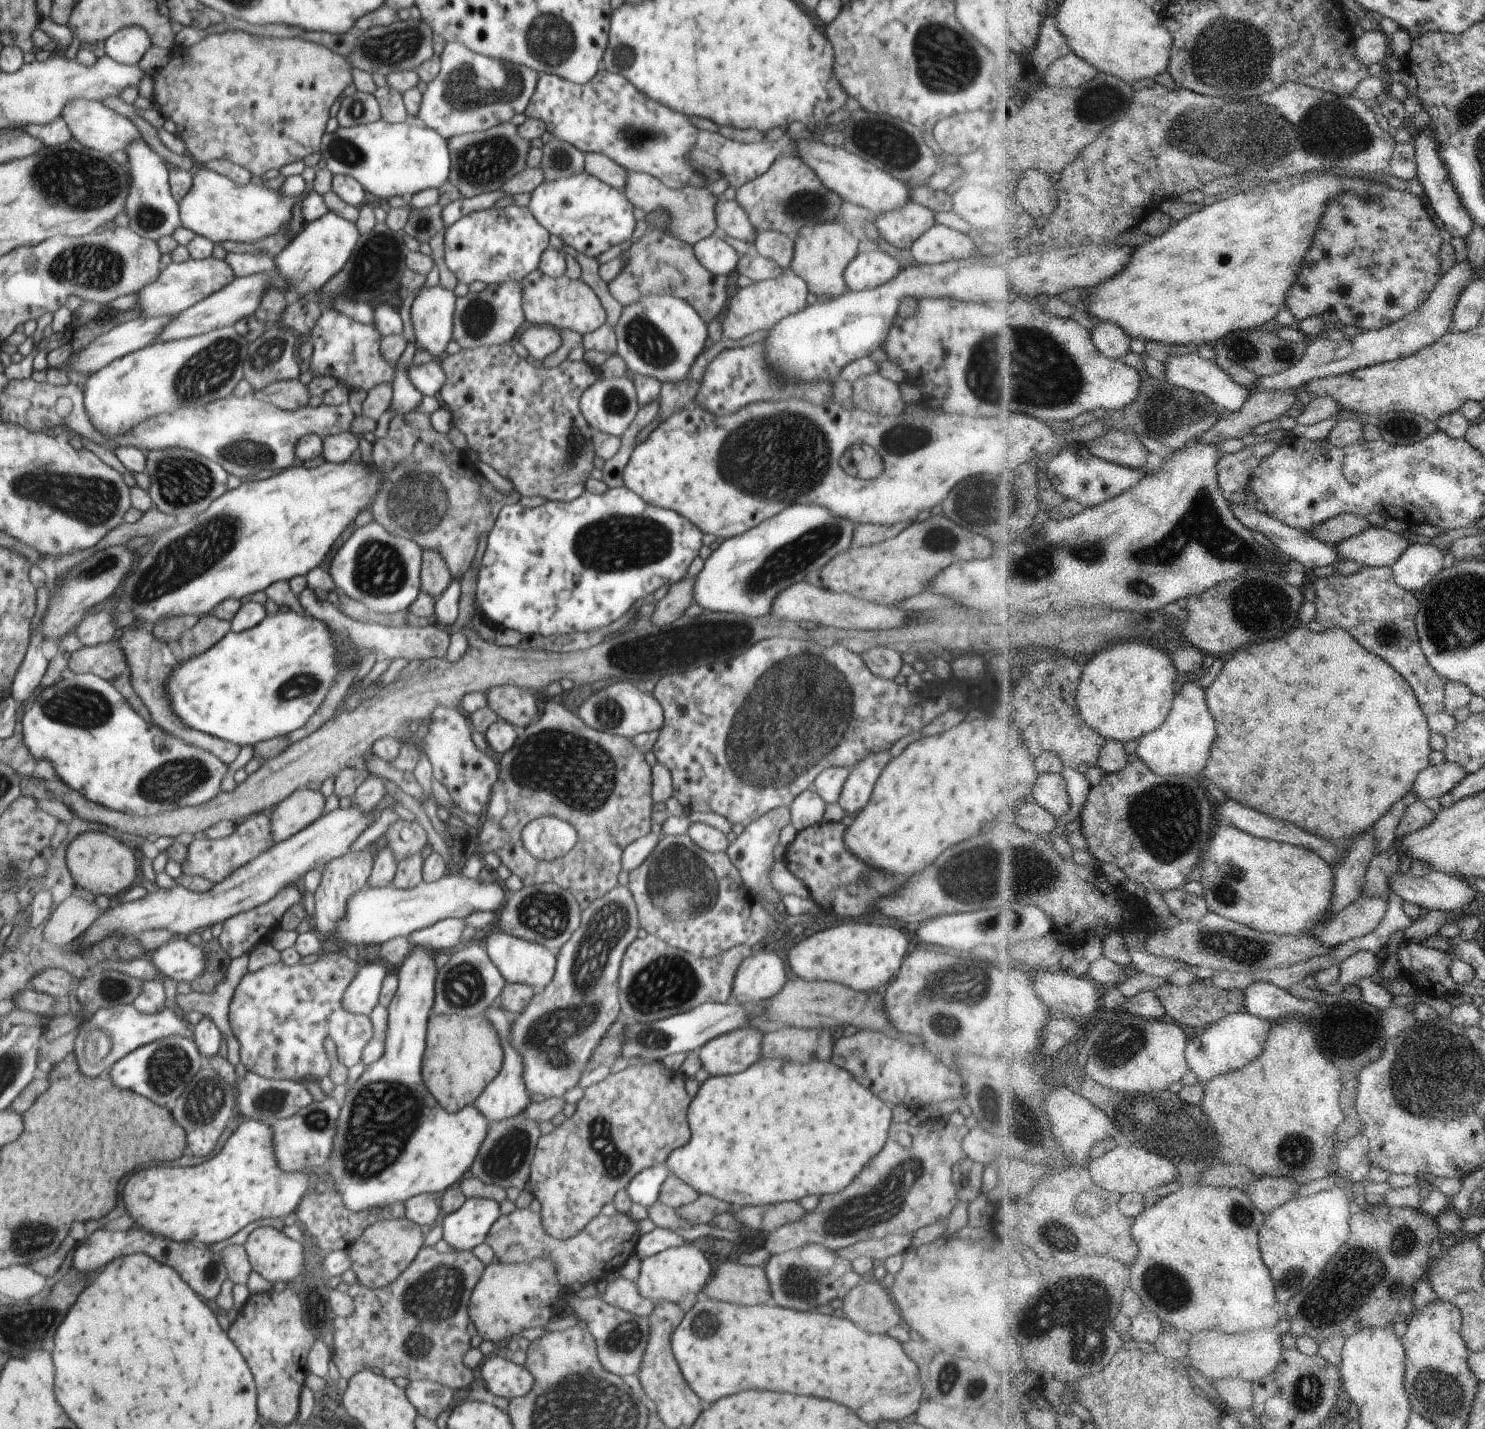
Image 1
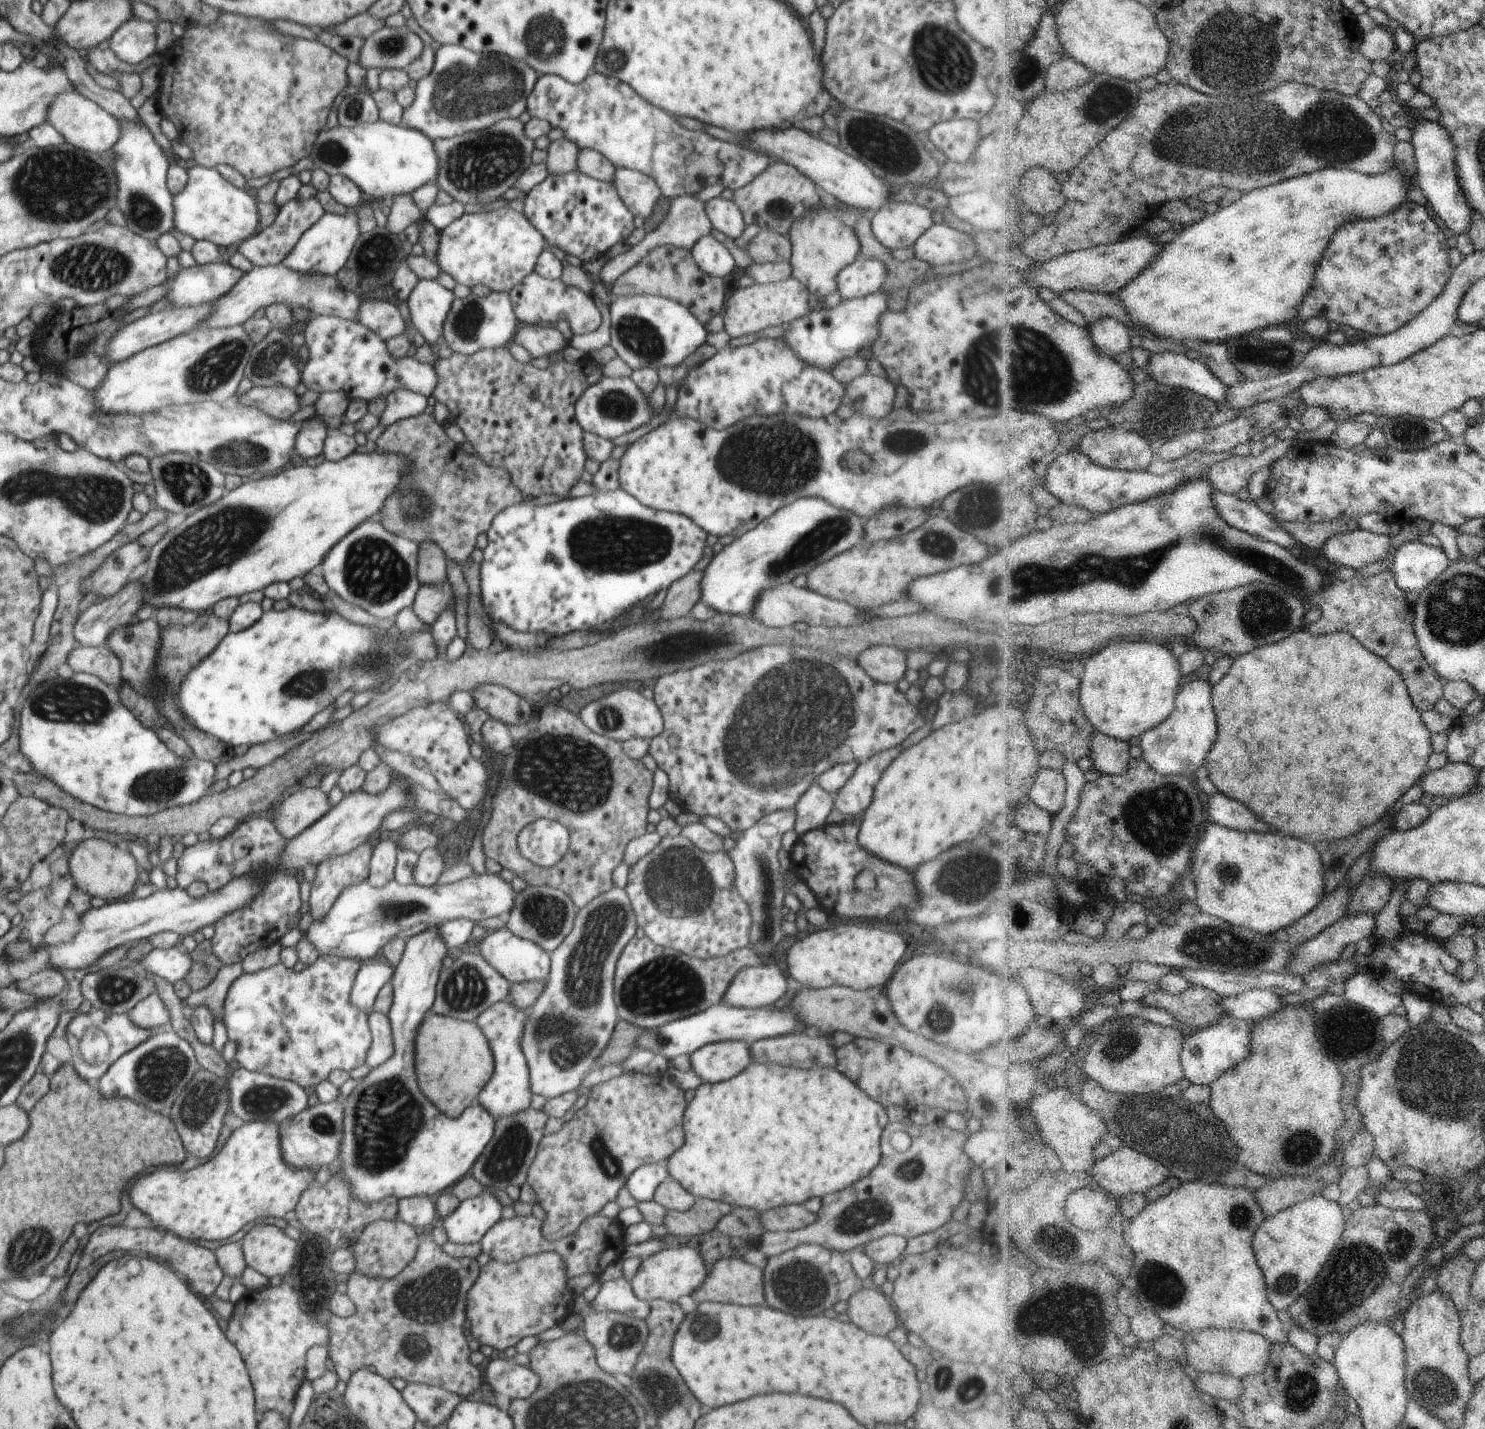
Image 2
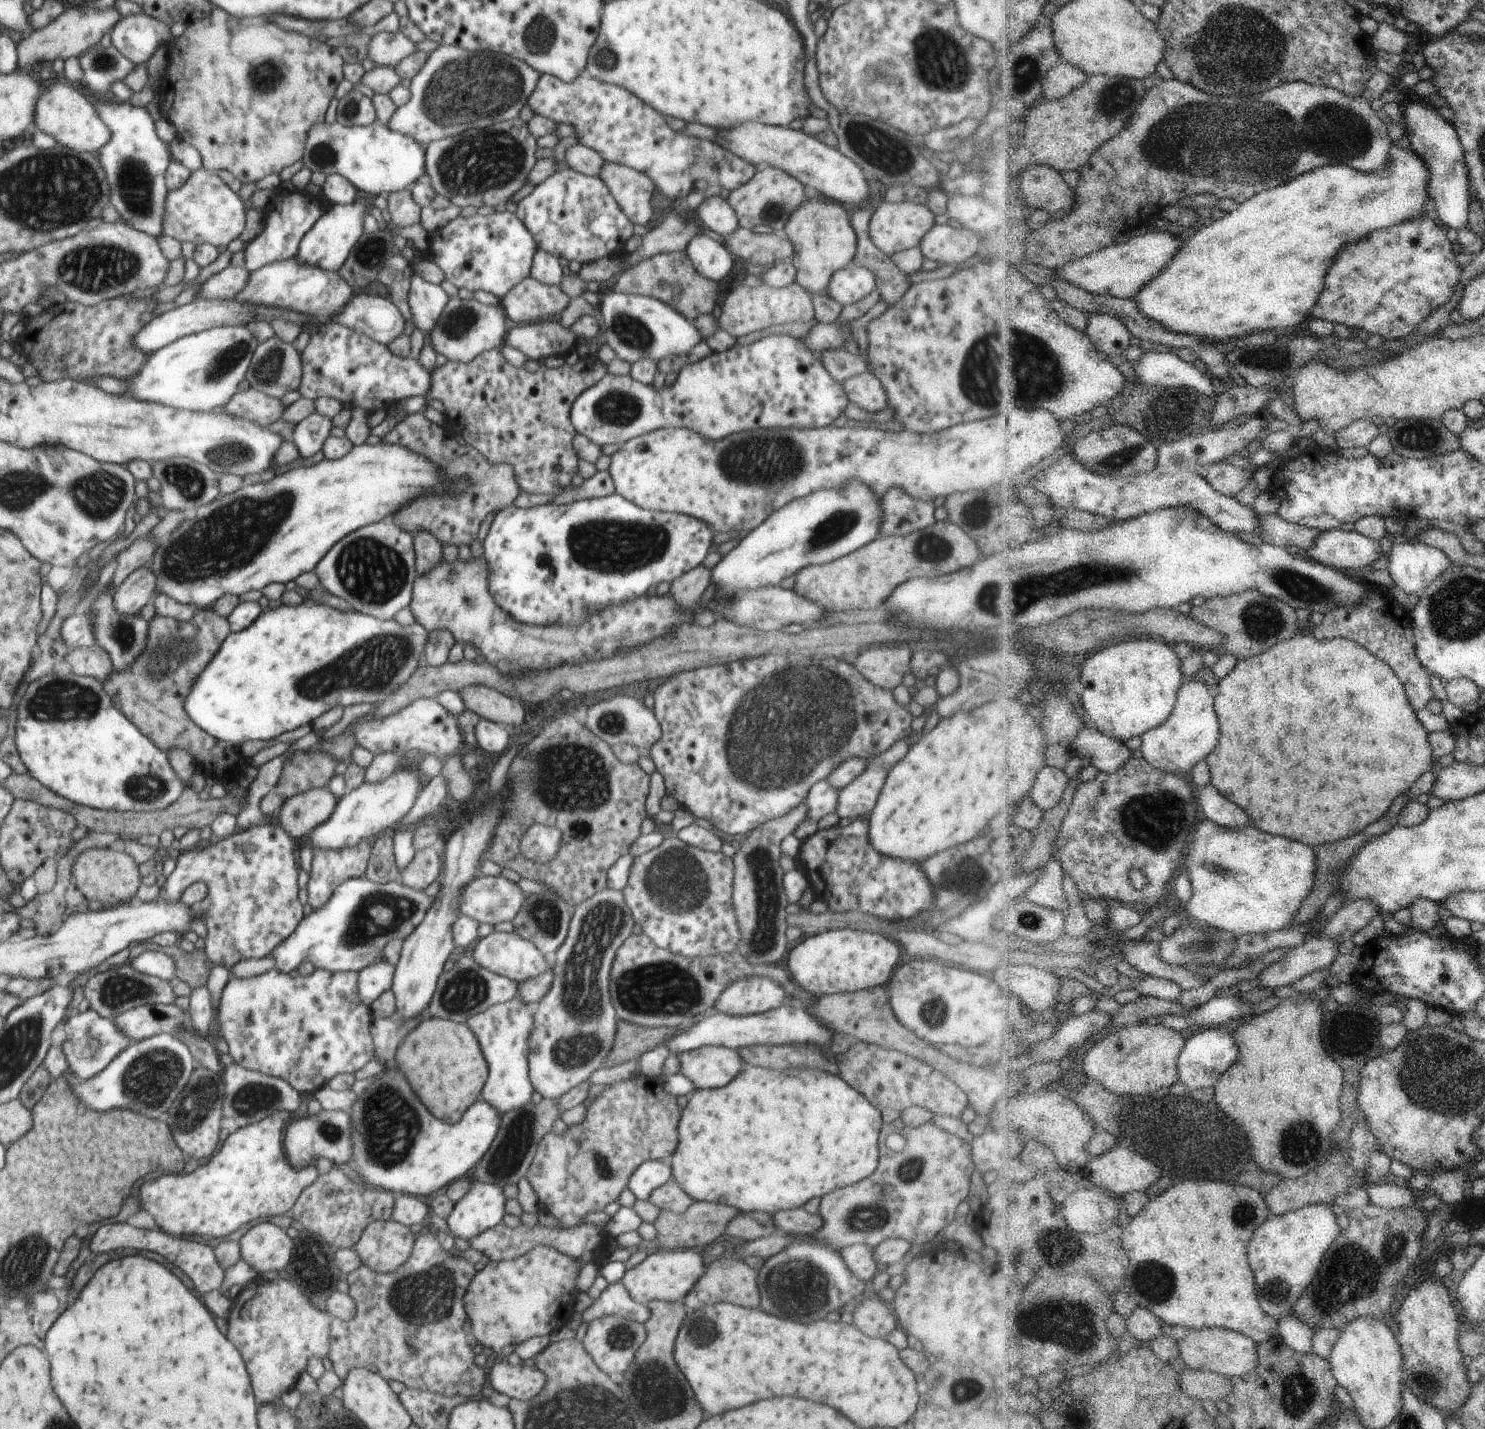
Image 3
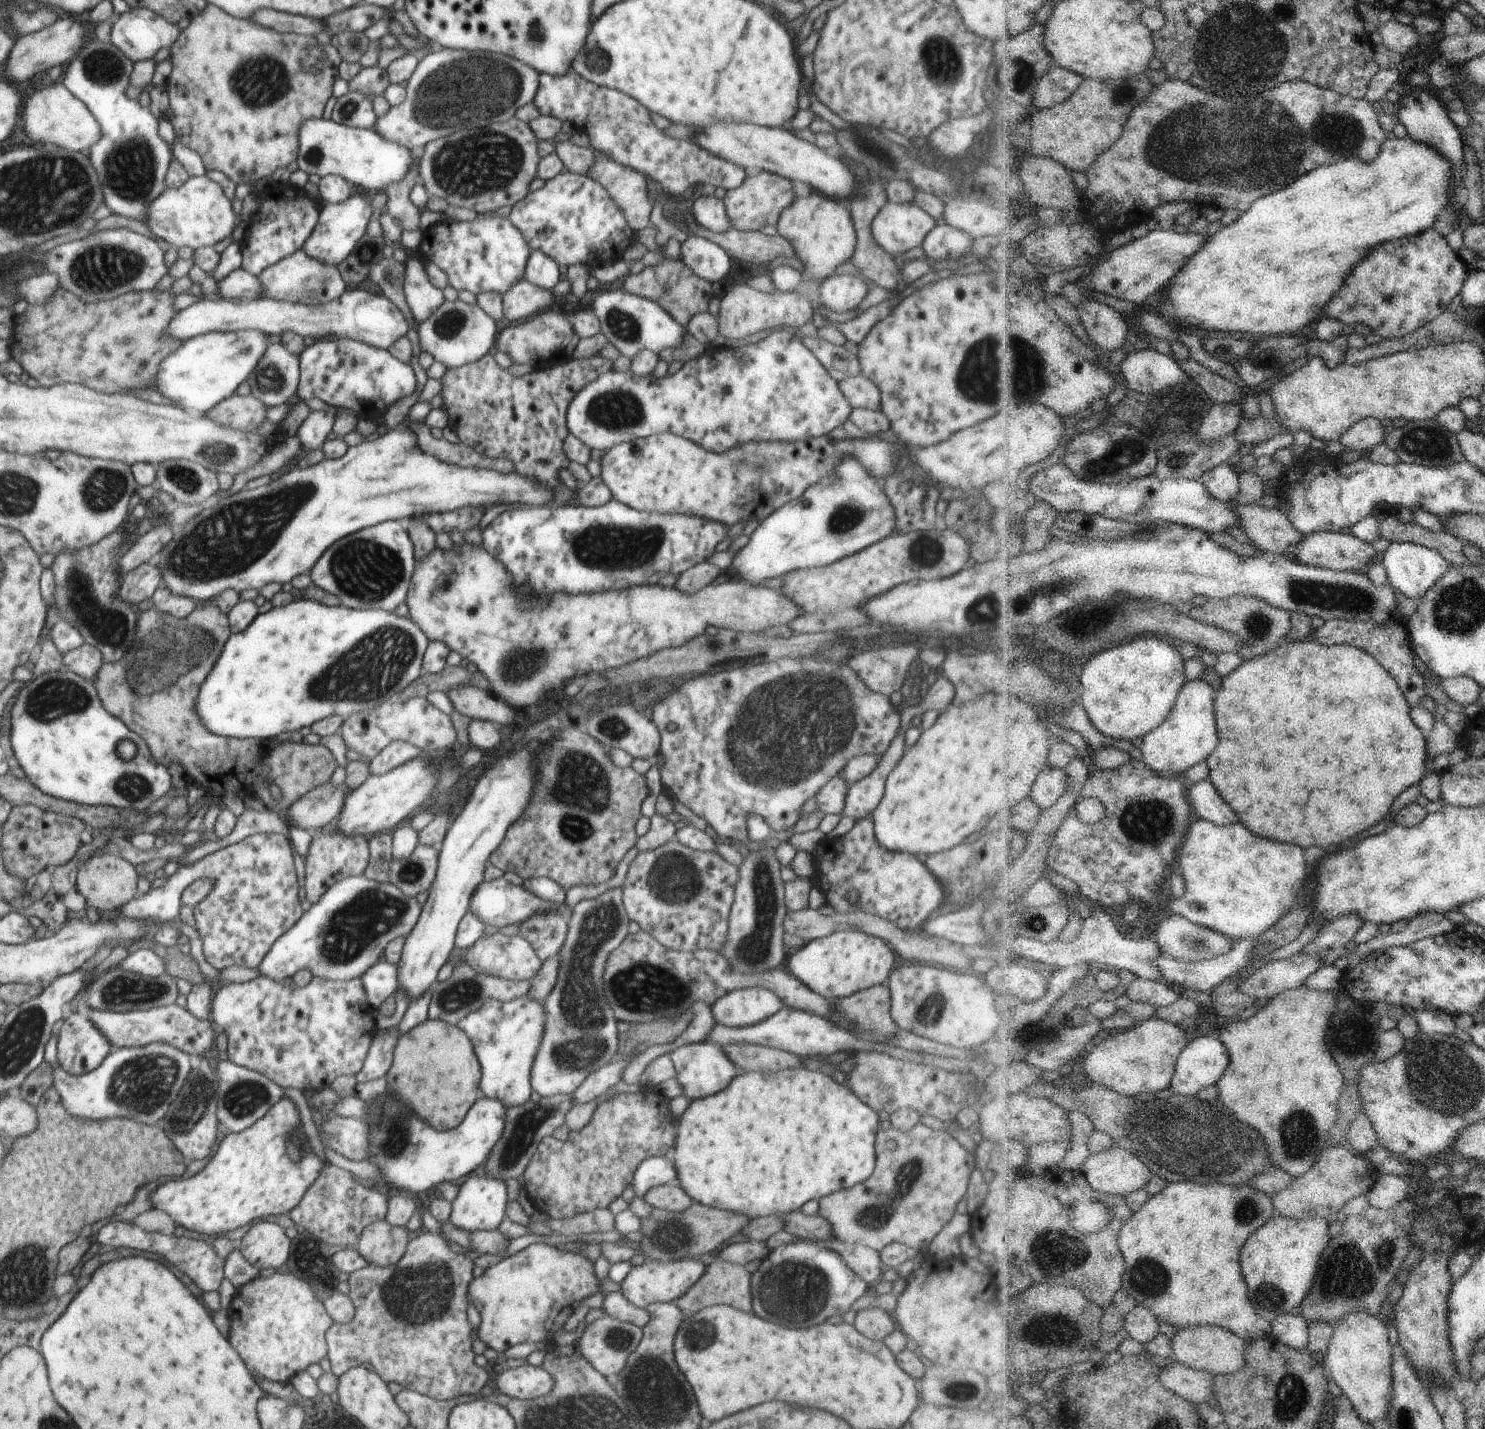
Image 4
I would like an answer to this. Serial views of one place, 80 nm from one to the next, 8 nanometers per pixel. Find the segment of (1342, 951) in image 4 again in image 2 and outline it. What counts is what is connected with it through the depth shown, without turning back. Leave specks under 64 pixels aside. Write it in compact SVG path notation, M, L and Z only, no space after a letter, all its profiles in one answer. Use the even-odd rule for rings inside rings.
M1368 874L1356 890L1346 917L1380 914L1392 900L1393 880L1387 875Z

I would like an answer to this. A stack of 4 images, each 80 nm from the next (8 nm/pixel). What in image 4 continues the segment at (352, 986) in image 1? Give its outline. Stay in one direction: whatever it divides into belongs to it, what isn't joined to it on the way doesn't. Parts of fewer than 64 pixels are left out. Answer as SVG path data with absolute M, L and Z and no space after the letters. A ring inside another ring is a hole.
M384 959L373 964L361 977L369 1005L378 1008L399 989L398 966Z

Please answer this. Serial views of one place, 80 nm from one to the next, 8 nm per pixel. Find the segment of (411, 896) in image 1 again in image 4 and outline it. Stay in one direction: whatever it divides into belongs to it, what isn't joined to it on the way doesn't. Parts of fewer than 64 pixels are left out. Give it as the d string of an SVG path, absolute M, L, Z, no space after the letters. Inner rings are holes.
M364 874L336 881L321 896L320 901L314 903L291 929L275 940L268 954L257 966L257 971L275 981L290 978L304 968L308 968L313 977L322 977L329 981L360 978L373 964L383 959L385 946L391 940L407 937L413 931L420 913L421 906L416 898L406 896L390 882L379 883L366 878ZM500 877L494 881L482 881L482 884L473 892L469 910L472 911L485 925L491 924L499 929L508 924L520 924L529 917L537 915L541 911L550 913L553 909L554 913L564 912L564 916L569 916L572 912L569 901L559 905L548 902L546 899L536 896L533 892L526 890L522 885L514 885Z

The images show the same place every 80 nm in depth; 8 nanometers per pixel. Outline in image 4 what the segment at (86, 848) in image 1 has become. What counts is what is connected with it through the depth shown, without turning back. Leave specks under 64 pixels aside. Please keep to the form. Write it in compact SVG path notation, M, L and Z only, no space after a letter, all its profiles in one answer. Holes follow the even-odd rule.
M99 853L97 856L90 857L87 861L80 863L74 885L85 898L88 907L92 906L92 908L112 914L112 912L115 913L116 910L119 910L123 904L138 896L137 882L139 879L135 866L120 855Z

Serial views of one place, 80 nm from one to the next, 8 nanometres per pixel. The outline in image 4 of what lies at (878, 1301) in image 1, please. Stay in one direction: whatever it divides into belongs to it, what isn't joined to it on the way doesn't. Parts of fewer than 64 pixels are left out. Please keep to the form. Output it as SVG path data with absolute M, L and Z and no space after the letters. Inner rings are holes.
M862 1310L856 1313L856 1318L853 1323L856 1331L873 1341L883 1340L898 1324L891 1316L884 1314L884 1310Z

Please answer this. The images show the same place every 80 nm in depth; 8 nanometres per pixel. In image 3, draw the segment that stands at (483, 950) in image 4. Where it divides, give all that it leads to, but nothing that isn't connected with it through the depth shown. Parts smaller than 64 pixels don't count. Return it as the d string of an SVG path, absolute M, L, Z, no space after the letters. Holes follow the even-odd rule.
M494 931L488 936L478 939L475 944L469 948L474 960L486 970L494 974L505 976L517 983L523 983L527 980L536 978L539 974L546 972L550 967L544 958L544 954L539 948L528 939L521 937L518 933L506 933Z

